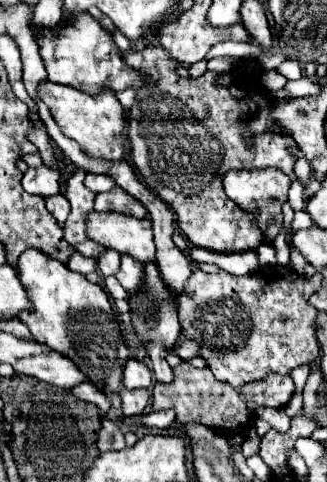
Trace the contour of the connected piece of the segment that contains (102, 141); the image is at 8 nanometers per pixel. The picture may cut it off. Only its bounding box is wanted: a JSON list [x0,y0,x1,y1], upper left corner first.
[38,80,126,160]

